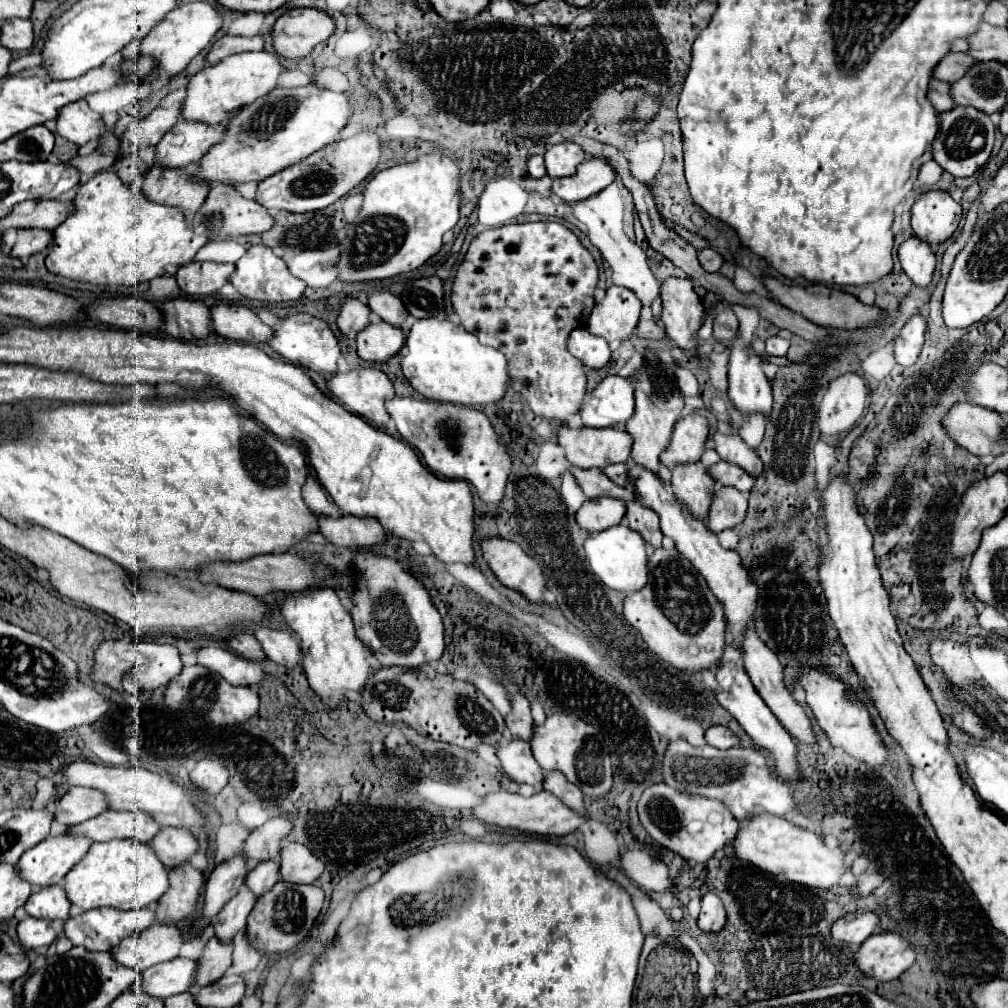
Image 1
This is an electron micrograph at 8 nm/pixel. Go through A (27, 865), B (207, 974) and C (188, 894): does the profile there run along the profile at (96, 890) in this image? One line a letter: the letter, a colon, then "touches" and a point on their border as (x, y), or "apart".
A: touches (78, 863)
B: apart
C: touches (166, 889)

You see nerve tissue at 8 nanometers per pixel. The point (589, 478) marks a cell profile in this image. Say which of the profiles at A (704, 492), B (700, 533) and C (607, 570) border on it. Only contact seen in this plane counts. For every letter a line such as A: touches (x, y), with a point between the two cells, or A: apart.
A: apart
B: touches (634, 492)
C: apart

